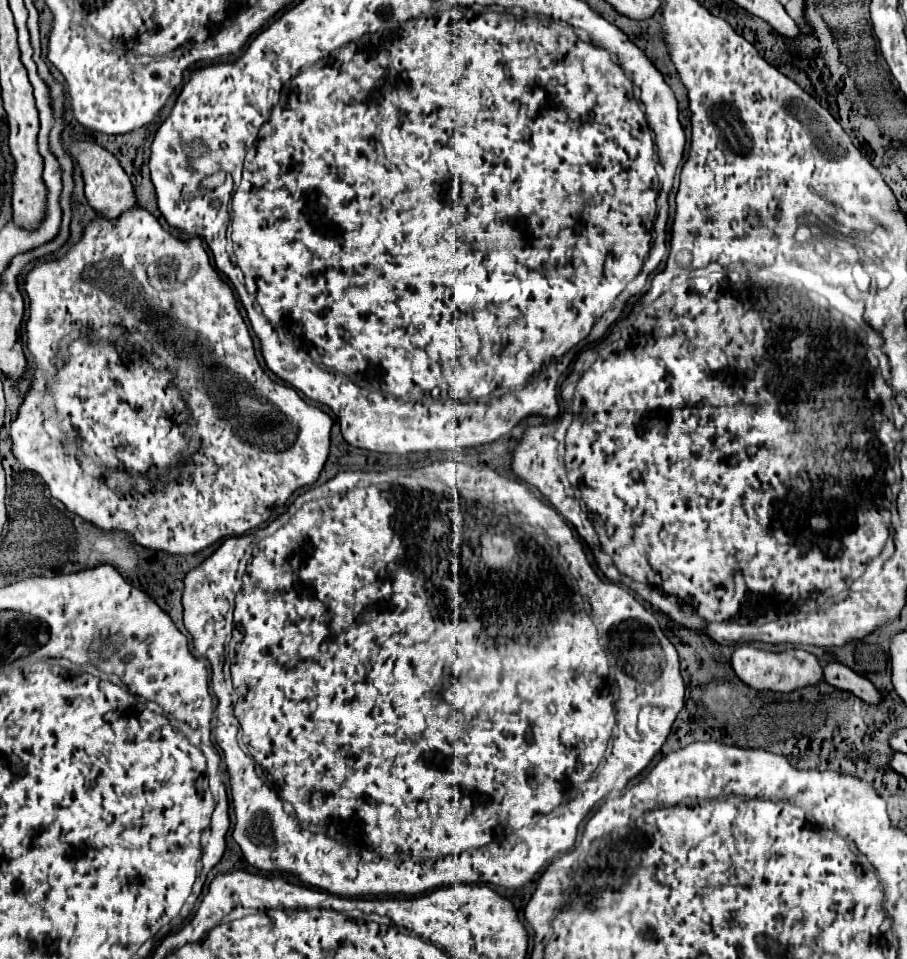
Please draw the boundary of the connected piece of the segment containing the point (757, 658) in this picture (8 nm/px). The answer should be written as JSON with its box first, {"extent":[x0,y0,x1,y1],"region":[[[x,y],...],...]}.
{"extent":[732,648,824,692],"region":[[[736,648],[732,656],[732,668],[736,676],[750,688],[754,690],[772,690],[772,692],[792,692],[804,686],[816,686],[824,680],[824,666],[816,660],[816,656],[792,648],[780,654],[770,654],[770,652],[760,652],[758,648]]]}

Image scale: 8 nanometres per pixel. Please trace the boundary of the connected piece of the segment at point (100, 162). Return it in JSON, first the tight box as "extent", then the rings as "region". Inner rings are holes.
{"extent":[70,142,138,220],"region":[[[76,142],[76,144],[72,144],[70,154],[76,158],[76,162],[82,170],[86,198],[88,198],[88,204],[96,210],[96,214],[104,216],[106,220],[116,220],[124,212],[138,206],[134,186],[132,186],[128,174],[122,170],[122,166],[120,166],[120,162],[116,160],[114,154],[110,154],[108,150],[100,148],[94,142]]]}

